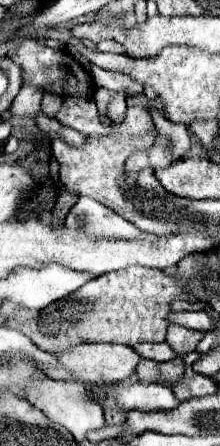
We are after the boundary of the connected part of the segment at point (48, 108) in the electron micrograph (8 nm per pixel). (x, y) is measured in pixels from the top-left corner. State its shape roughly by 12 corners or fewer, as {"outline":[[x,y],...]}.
{"outline":[[45,92],[41,111],[54,117],[63,97]]}

